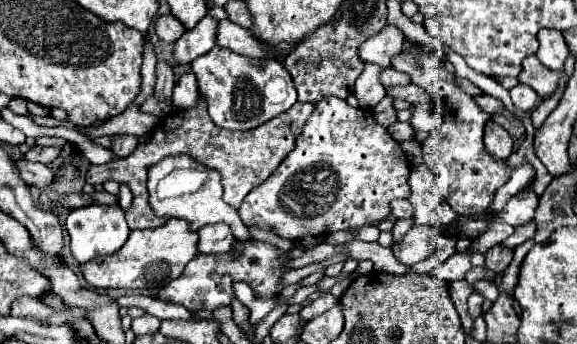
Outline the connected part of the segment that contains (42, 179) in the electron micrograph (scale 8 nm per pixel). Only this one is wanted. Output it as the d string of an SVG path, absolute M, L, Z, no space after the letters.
M17 161L19 165L19 171L21 171L21 177L25 177L27 183L43 189L43 187L49 187L53 183L53 171L51 167L47 165L41 165L41 163L31 163L31 161Z

